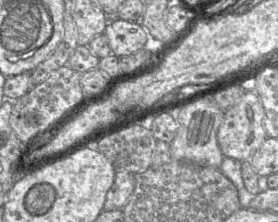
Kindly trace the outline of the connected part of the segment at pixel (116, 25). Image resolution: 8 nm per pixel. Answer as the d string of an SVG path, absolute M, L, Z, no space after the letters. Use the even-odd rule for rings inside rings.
M109 18L104 34L112 54L119 57L129 56L146 46L149 32L141 22L120 18Z

